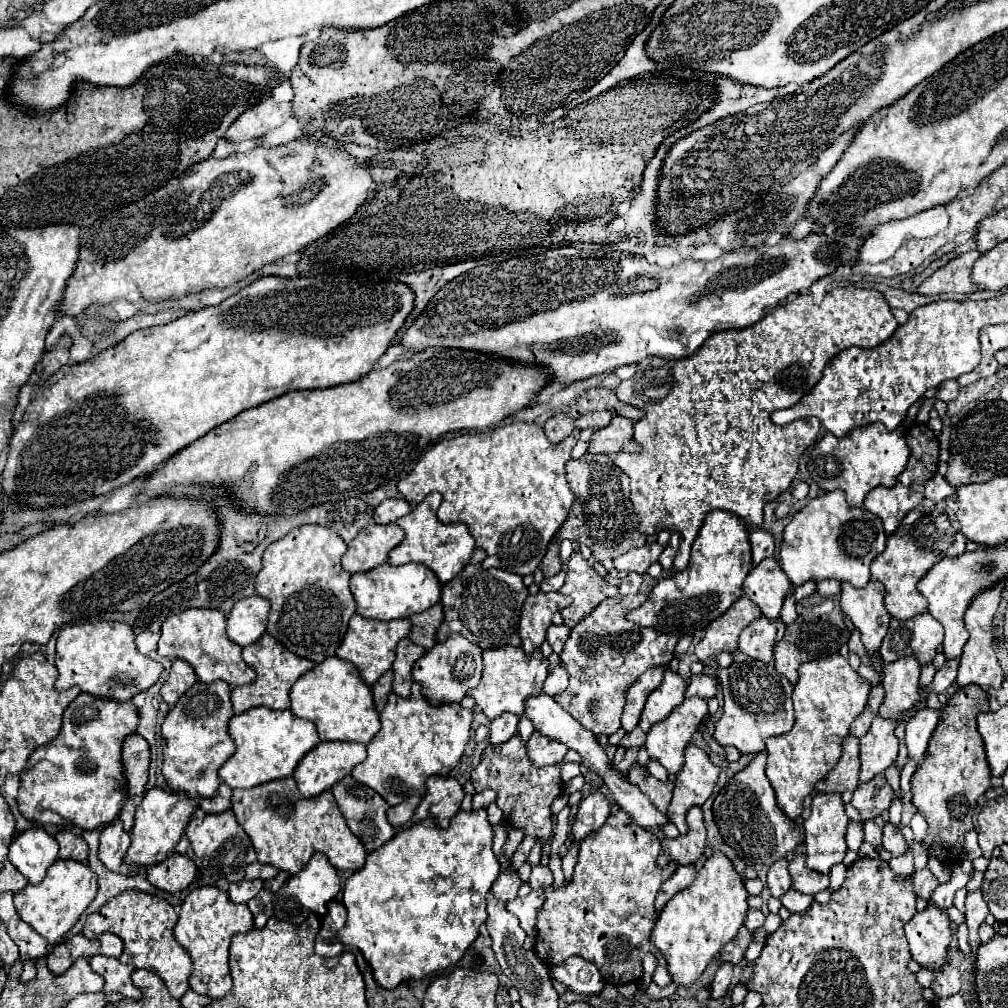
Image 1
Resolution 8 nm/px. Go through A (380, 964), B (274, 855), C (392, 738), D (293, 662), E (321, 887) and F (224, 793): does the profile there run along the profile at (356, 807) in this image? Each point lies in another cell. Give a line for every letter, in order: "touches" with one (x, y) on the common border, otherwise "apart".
A: touches (383, 843)
B: touches (346, 822)
C: touches (371, 788)
D: apart
E: apart
F: apart

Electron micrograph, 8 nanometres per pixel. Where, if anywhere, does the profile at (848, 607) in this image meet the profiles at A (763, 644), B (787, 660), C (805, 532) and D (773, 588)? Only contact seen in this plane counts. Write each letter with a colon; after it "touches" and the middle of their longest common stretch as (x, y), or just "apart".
A: apart
B: touches (840, 606)
C: touches (853, 584)
D: apart

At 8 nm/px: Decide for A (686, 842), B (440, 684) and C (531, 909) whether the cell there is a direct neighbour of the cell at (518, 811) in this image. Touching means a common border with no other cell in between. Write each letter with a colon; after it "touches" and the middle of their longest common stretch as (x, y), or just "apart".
A: apart
B: apart
C: apart

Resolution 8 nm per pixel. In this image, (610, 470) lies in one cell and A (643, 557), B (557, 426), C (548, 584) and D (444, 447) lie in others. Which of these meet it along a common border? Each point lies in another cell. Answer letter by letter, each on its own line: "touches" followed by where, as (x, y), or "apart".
A: touches (629, 550)
B: apart
C: touches (554, 574)
D: touches (567, 513)

